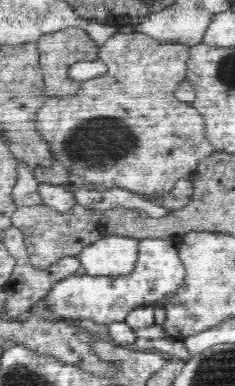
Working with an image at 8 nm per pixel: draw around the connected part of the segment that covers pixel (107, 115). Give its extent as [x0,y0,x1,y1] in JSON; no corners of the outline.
[36,32,216,198]

